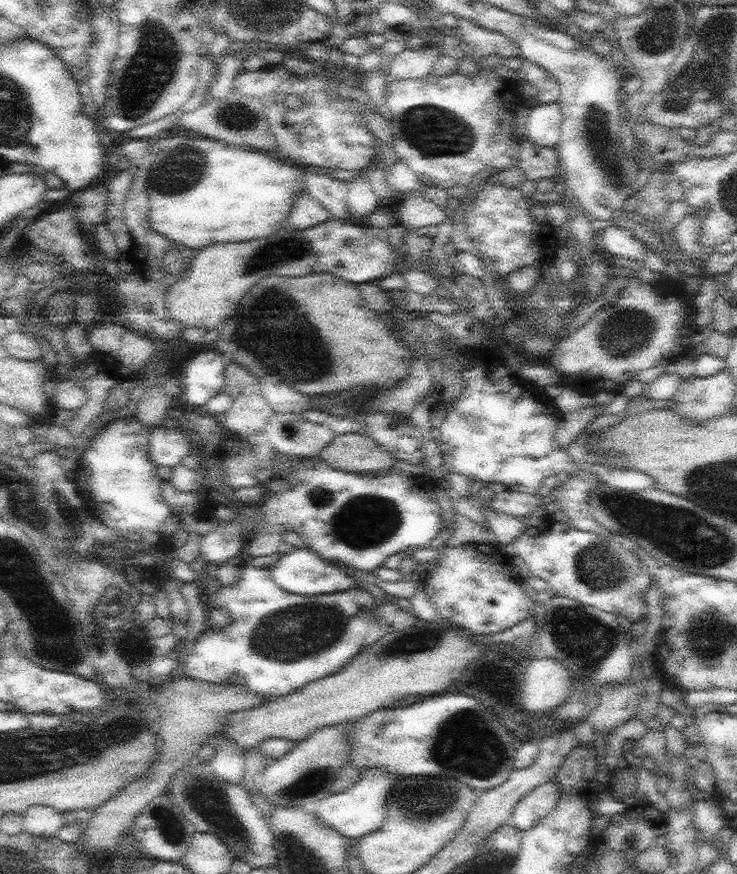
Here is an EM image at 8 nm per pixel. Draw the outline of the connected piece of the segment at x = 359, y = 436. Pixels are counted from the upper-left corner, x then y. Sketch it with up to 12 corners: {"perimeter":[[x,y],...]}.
{"perimeter":[[368,432],[336,435],[319,455],[345,471],[378,472],[394,456]]}

